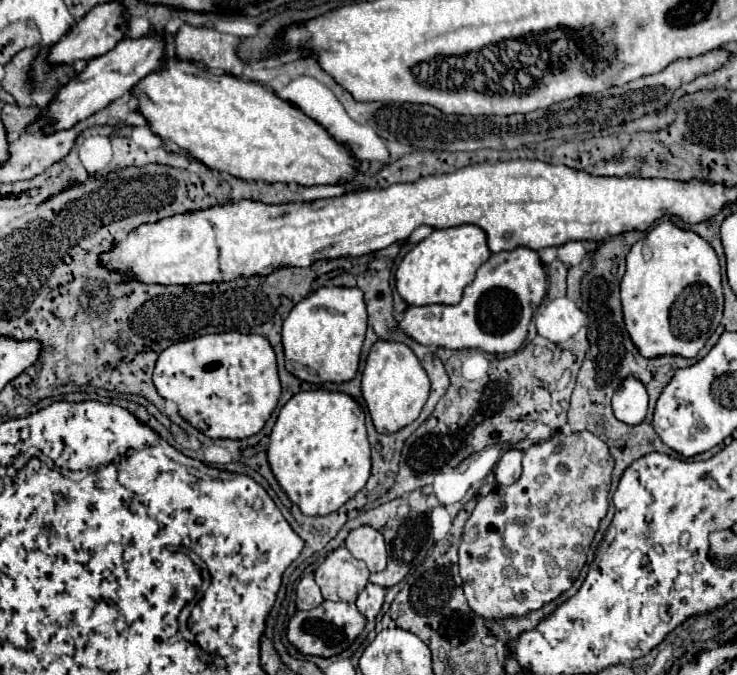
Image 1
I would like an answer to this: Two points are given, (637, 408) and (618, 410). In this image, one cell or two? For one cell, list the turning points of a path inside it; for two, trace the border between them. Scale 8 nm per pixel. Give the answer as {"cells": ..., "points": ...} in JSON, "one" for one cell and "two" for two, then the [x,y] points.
{"cells":"one","points":[[636,409]]}

